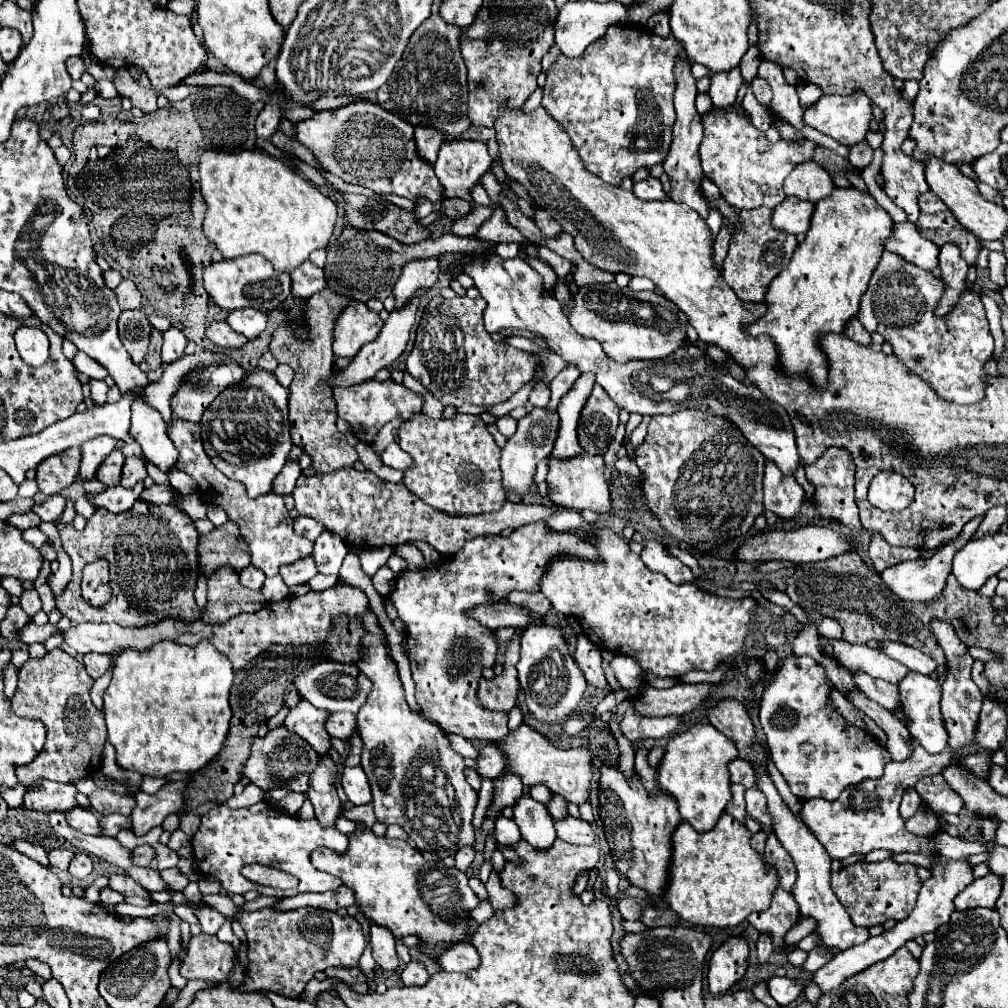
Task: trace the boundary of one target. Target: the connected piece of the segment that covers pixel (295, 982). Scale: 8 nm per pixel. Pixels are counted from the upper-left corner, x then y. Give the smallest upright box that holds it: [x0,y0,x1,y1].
[239,908,365,998]

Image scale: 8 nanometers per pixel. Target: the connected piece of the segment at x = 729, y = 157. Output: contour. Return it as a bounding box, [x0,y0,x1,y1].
[699,110,815,208]

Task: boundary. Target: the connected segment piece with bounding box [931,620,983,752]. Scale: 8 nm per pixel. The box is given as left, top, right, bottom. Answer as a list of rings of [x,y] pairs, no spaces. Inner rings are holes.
[[[935,620],[935,622],[931,622],[931,632],[935,634],[939,646],[943,648],[943,652],[947,656],[947,668],[949,668],[949,674],[943,682],[943,700],[941,700],[941,712],[943,712],[945,728],[949,734],[949,748],[953,752],[961,752],[967,746],[975,746],[975,730],[977,730],[977,722],[979,722],[983,696],[981,696],[977,684],[971,680],[973,658],[967,654],[967,646],[959,642],[953,626],[949,626],[947,622]]]

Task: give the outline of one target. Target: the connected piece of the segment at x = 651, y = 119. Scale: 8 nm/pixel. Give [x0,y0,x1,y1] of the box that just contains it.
[541,24,687,186]

